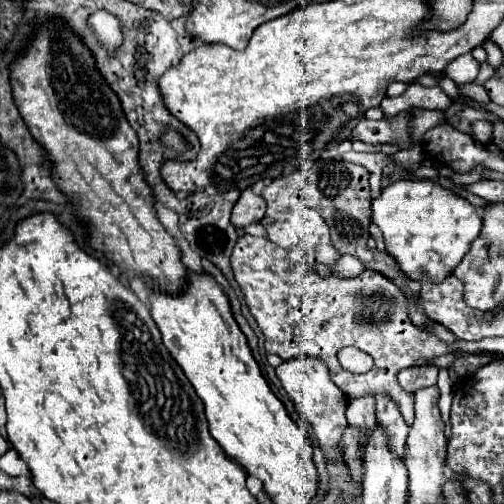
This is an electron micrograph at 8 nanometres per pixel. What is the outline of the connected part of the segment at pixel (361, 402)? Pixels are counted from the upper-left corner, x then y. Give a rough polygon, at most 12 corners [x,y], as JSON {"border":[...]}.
{"border":[[373,395],[349,399],[347,421],[361,433],[375,429]]}

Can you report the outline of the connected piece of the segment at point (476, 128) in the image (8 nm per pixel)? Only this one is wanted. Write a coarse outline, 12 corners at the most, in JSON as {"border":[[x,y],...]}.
{"border":[[489,121],[473,123],[473,137],[489,143],[493,125]]}

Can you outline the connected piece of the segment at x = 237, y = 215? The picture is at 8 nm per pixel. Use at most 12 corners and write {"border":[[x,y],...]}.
{"border":[[245,189],[233,207],[231,223],[243,229],[265,215],[263,197]]}

